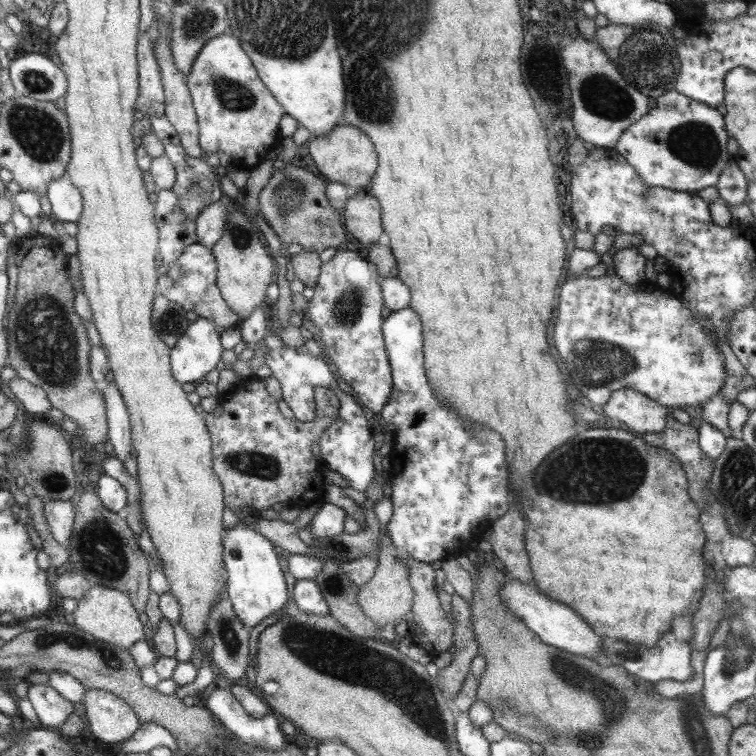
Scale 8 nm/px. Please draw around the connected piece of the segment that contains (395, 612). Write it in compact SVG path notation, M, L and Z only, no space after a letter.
M382 530L379 538L382 543L379 556L380 563L378 563L378 569L376 569L372 579L360 587L358 602L360 602L362 610L382 629L386 624L400 623L403 619L409 618L413 609L414 592L413 584L410 581L410 566L406 564L408 555L394 546L391 539L384 534L384 530Z

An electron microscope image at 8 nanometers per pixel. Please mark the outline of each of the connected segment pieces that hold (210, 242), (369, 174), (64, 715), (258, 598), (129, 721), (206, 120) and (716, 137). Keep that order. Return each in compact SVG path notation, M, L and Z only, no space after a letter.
M218 202L210 204L195 218L197 242L212 249L224 236L228 221L228 209L222 209Z
M344 122L334 128L329 135L313 137L308 148L314 164L328 180L356 190L364 191L370 186L380 162L376 146L369 135Z
M48 683L30 684L28 700L32 703L43 727L60 728L74 713L74 705Z
M240 522L234 529L227 529L225 539L225 564L229 574L227 592L236 617L252 629L264 618L278 614L288 602L288 586L278 564L278 554L272 542L253 530L253 526Z
M88 689L84 706L92 734L104 743L122 743L142 725L133 706L114 693Z
M222 34L205 45L188 75L187 87L199 123L198 142L206 156L220 150L232 158L235 166L247 169L267 160L268 152L274 148L270 144L280 142L278 122L285 108L266 88L236 36Z
M674 88L658 97L649 115L642 116L622 134L615 149L637 169L650 188L701 191L715 187L728 164L728 134L724 120L725 117L711 105L694 100Z

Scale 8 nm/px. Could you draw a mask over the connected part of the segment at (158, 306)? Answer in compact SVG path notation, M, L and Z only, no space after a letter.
M164 296L154 300L153 325L156 331L170 348L174 347L178 338L184 335L190 321L186 317L187 310L178 303Z

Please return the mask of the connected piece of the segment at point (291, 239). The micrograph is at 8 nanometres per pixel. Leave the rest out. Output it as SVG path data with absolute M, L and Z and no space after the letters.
M287 163L272 174L259 194L259 208L267 223L279 236L281 245L302 244L306 249L322 254L325 248L340 246L346 240L342 216L326 200L326 184L302 167Z

